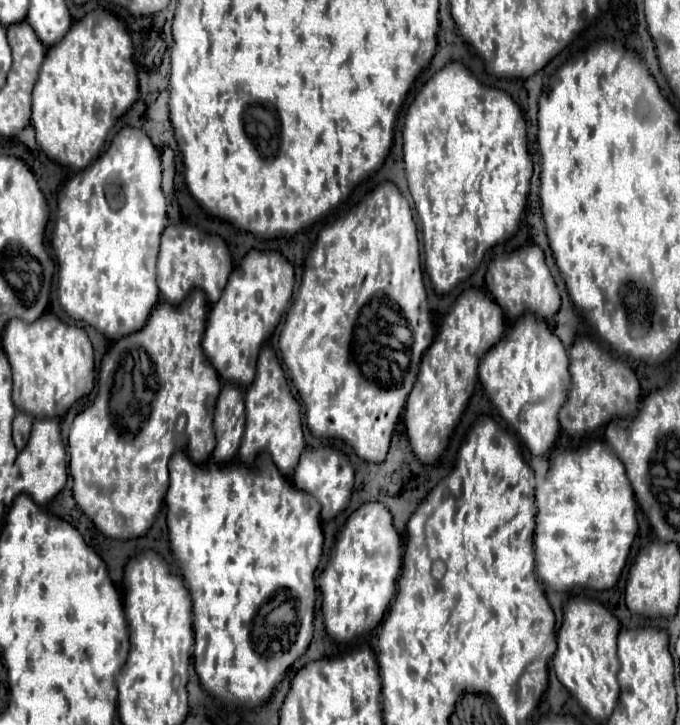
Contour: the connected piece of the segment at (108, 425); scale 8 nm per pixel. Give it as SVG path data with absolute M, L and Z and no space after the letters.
M194 288L180 306L158 302L144 328L118 338L104 354L98 394L72 422L68 436L70 474L74 478L72 494L82 512L106 536L138 538L146 534L168 490L168 460L172 452L186 448L196 462L206 462L216 446L212 416L222 384L202 348L206 308L206 294L200 288Z

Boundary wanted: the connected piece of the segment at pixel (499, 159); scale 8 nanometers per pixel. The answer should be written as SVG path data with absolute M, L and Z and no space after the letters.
M448 62L416 94L406 112L402 134L406 178L422 224L424 266L434 290L446 294L478 268L488 248L518 230L532 176L526 120L506 90L484 86L462 62Z

